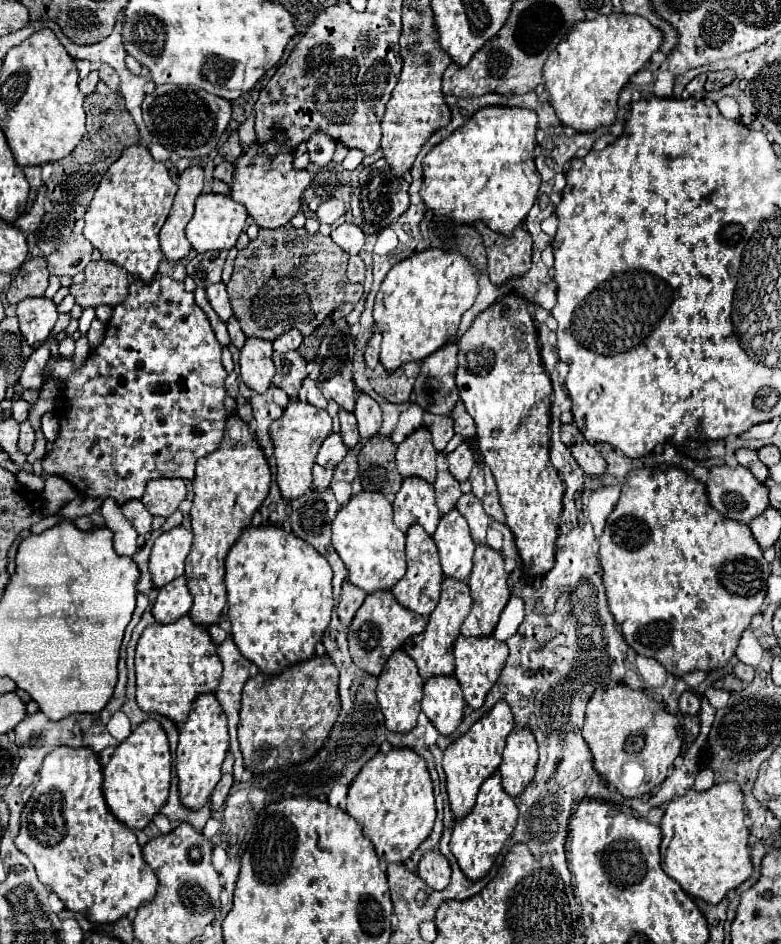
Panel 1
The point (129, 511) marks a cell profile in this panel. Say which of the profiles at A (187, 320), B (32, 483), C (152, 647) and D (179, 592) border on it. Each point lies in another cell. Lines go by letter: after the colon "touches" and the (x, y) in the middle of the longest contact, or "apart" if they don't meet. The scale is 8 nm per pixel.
A: touches (130, 499)
B: apart
C: apart
D: apart

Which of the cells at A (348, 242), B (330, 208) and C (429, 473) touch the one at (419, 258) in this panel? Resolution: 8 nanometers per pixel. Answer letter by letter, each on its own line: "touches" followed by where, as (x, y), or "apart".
A: apart
B: apart
C: apart

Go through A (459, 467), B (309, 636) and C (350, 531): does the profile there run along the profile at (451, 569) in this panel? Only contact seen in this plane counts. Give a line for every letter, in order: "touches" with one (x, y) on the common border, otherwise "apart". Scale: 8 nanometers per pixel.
A: apart
B: apart
C: apart

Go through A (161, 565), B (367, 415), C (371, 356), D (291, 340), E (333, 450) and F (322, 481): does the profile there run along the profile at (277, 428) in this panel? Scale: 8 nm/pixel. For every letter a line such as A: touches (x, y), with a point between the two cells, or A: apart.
A: apart
B: apart
C: apart
D: apart
E: touches (319, 447)
F: touches (312, 474)

